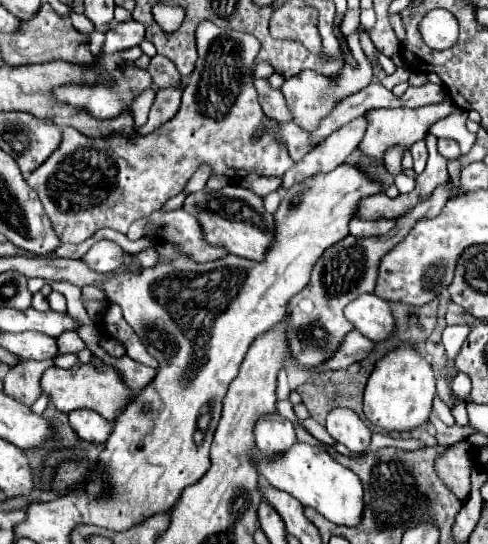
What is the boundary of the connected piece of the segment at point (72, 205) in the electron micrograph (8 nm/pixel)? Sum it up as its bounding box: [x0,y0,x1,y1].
[26,20,296,242]

